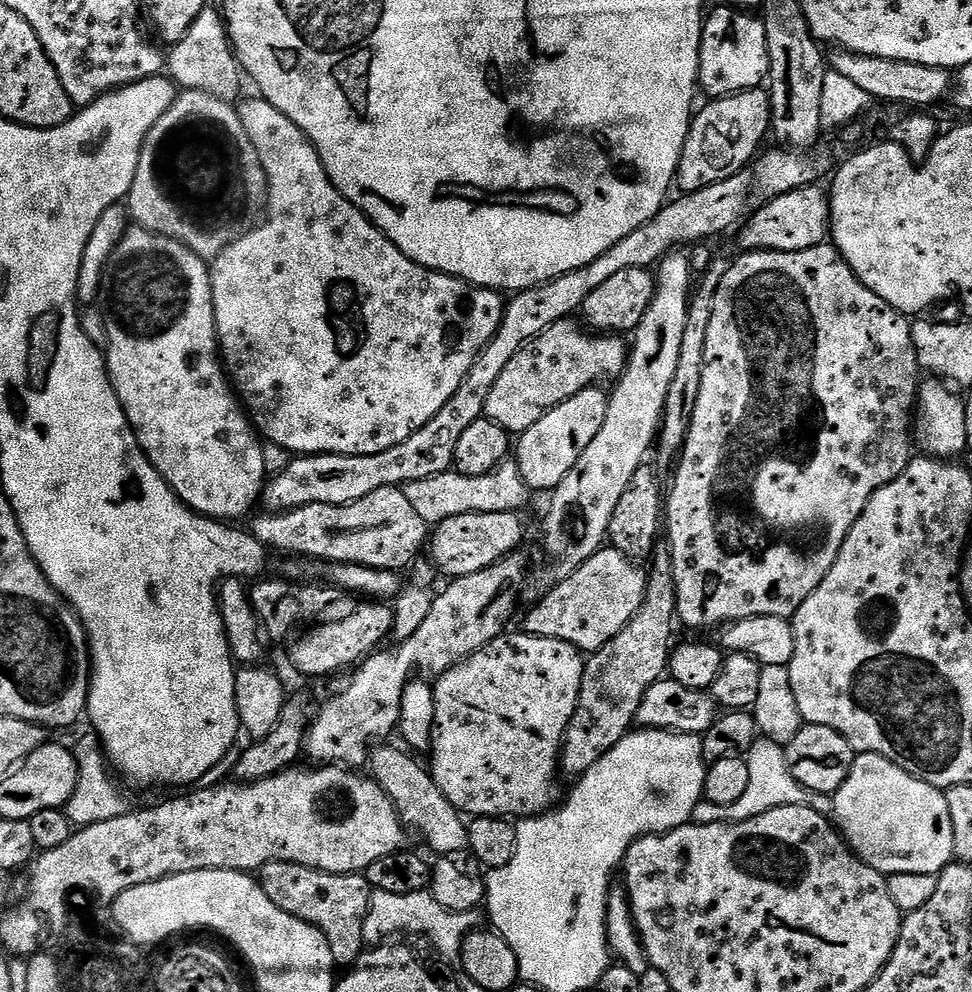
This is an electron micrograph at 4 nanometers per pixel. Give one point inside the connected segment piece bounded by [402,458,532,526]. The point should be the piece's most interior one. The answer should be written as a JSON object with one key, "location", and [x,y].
{"location":[446,495]}

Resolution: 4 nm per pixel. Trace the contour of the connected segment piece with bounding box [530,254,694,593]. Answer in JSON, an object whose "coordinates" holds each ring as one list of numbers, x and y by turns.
{"coordinates":[[680,254,665,256,655,269,656,293,635,330,636,341,630,344,628,367,611,389,602,430,598,430,594,442,582,450,582,458,574,462,574,470,570,470,551,493,552,501,544,516,544,552,552,561,542,565,537,572,535,569,530,576,531,583,536,583,541,593,549,592,554,585,570,578,578,566,605,547,618,498,622,498,636,471,645,467,647,460,644,459,648,452,650,456,658,439,666,394,670,394,670,382,678,370,678,353,682,347,682,333,686,331,690,293,694,288,694,275,687,255,676,255]]}

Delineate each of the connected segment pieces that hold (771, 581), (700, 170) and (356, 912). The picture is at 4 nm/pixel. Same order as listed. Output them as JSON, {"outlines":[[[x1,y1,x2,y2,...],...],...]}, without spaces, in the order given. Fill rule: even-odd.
{"outlines":[[[831,243,819,244,817,248,810,250,798,250,797,252,744,252,735,261,729,263,726,274,722,278,722,286,718,286,718,294,714,294,714,315,710,317,710,327,706,329,706,358,702,362,702,387,698,390,698,406,694,406,694,418,690,422,688,437,684,443,684,451,678,457,675,465,676,477,672,480,672,489,666,492,666,547,672,554,674,566,674,586,676,587,676,615,679,623,688,628,716,628,733,624,736,620,746,618,758,618,759,616,783,616,791,618,795,616,798,606,818,590,822,578,830,574,838,554,842,550,842,542,846,542,846,534,854,526,854,522,866,510,866,502,870,502,879,488,894,482,902,470,914,459,914,409,918,403,918,385,922,380,922,369,912,341,912,325,909,317,903,312,894,310,890,302,882,302,874,290,870,290,850,270,850,266,842,258,840,251]],[[763,87,751,88,745,92,734,92,731,96,721,96,707,101,704,109,697,111,692,118,692,124,688,128,688,137,684,143,684,149,680,155,680,161,676,167,675,187,681,193,697,192,706,186,714,186,714,182,722,182,734,174,738,174,744,168,749,167,761,151,760,143,770,132,772,118,772,105,768,103,768,93]],[[275,860,259,868,258,883,274,906,322,930,326,942,330,942,330,954,334,954,337,965,351,966,365,952,364,927,374,891,368,885,367,875,330,874,317,868]]]}

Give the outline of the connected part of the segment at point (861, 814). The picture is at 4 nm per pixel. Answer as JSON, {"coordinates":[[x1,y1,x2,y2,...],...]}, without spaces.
{"coordinates":[[861,752,857,755,846,782,842,782,830,803,831,819,844,837,845,844,860,857,862,863,884,873,885,877,894,874,930,874,939,877,940,871,953,863,956,854,954,822,950,822,950,806,946,806,945,793,933,784,911,776,909,772,878,754]]}

